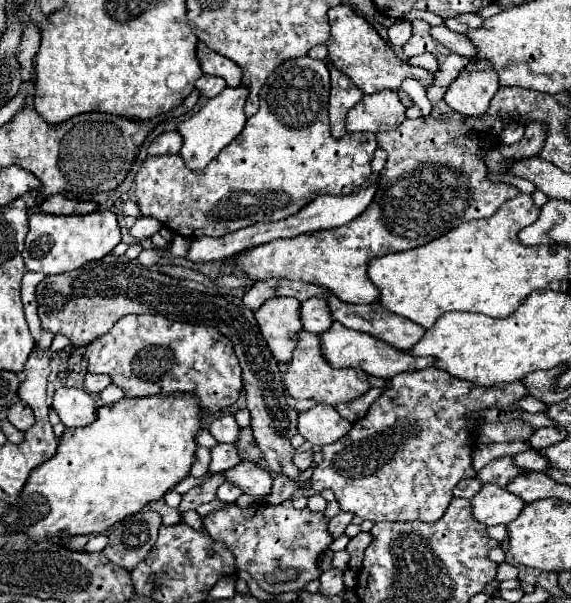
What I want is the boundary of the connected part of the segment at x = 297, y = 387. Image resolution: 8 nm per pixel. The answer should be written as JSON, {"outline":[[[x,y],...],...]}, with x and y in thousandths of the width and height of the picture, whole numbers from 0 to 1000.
{"outline":[[[534,546],[524,549],[524,556],[520,556],[513,595],[510,595],[503,619],[499,619],[499,638],[503,638],[503,648],[510,658],[552,662],[555,668],[569,668],[569,672],[590,672],[597,665],[615,665],[646,645],[643,619],[636,612],[629,612],[629,609],[601,609],[601,612],[580,609],[573,602],[573,595],[566,592],[562,559],[555,552],[541,552]]]}

